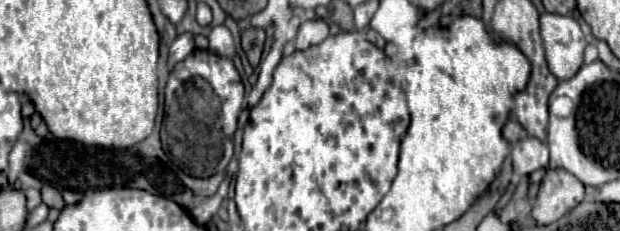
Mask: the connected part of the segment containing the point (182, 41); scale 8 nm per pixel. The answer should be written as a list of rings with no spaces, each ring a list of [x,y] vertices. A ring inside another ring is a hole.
[[[180,34],[172,46],[170,46],[170,56],[168,56],[168,64],[174,66],[178,62],[182,62],[188,54],[194,52],[194,34]]]

